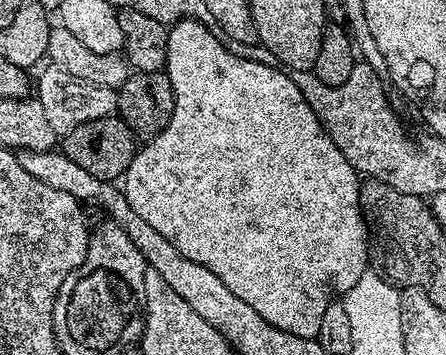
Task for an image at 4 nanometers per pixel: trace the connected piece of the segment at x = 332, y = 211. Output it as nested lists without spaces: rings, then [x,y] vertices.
[[[180,20],[169,27],[166,58],[166,75],[174,90],[174,114],[168,125],[158,135],[151,137],[145,143],[148,144],[145,148],[143,145],[137,151],[124,172],[122,191],[126,202],[130,202],[134,214],[139,214],[145,222],[150,222],[150,226],[154,226],[154,230],[158,230],[162,238],[174,242],[174,246],[178,246],[178,250],[182,250],[182,254],[186,254],[190,262],[198,262],[198,266],[214,270],[214,274],[218,274],[218,278],[226,282],[228,289],[238,294],[242,302],[254,306],[254,310],[258,310],[258,314],[262,314],[266,322],[277,324],[279,328],[287,328],[295,336],[319,337],[326,306],[343,297],[350,286],[354,286],[354,282],[358,282],[358,278],[362,278],[362,274],[370,268],[368,227],[364,225],[364,216],[360,213],[361,177],[356,168],[346,162],[346,154],[342,154],[342,150],[334,146],[330,134],[326,134],[322,122],[314,114],[314,110],[310,110],[310,102],[302,98],[302,90],[298,90],[287,71],[271,63],[263,64],[251,58],[242,58],[239,51],[229,47],[207,23],[199,20]]]

